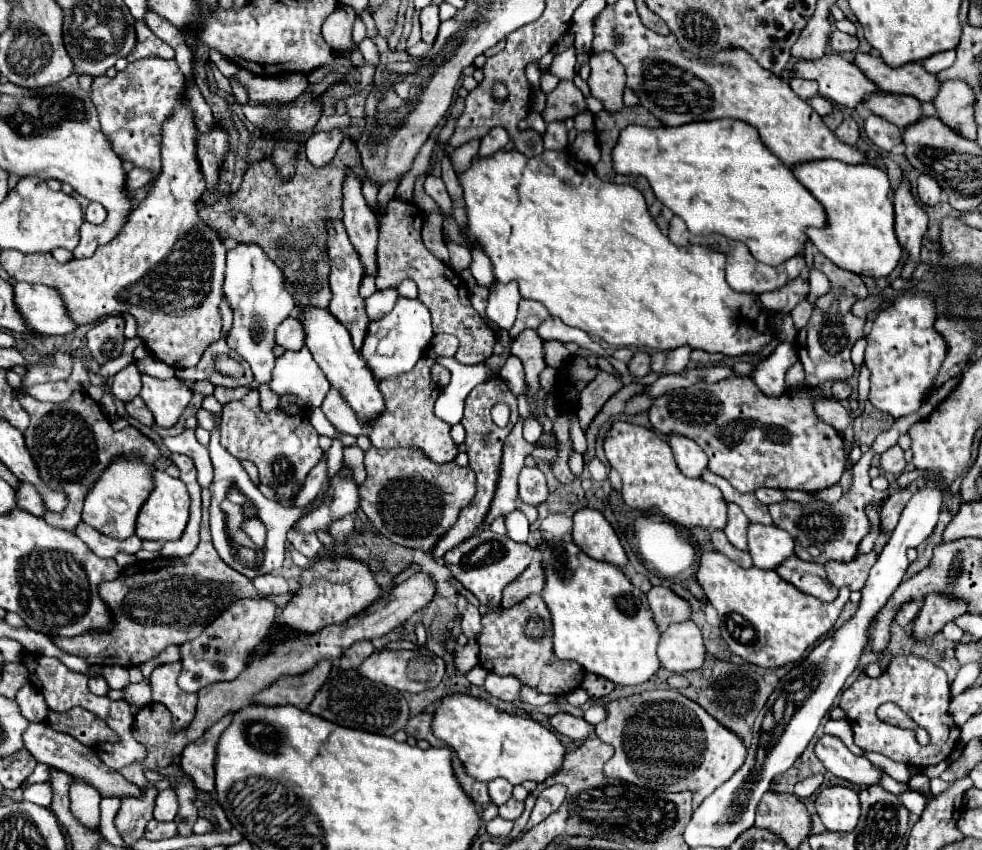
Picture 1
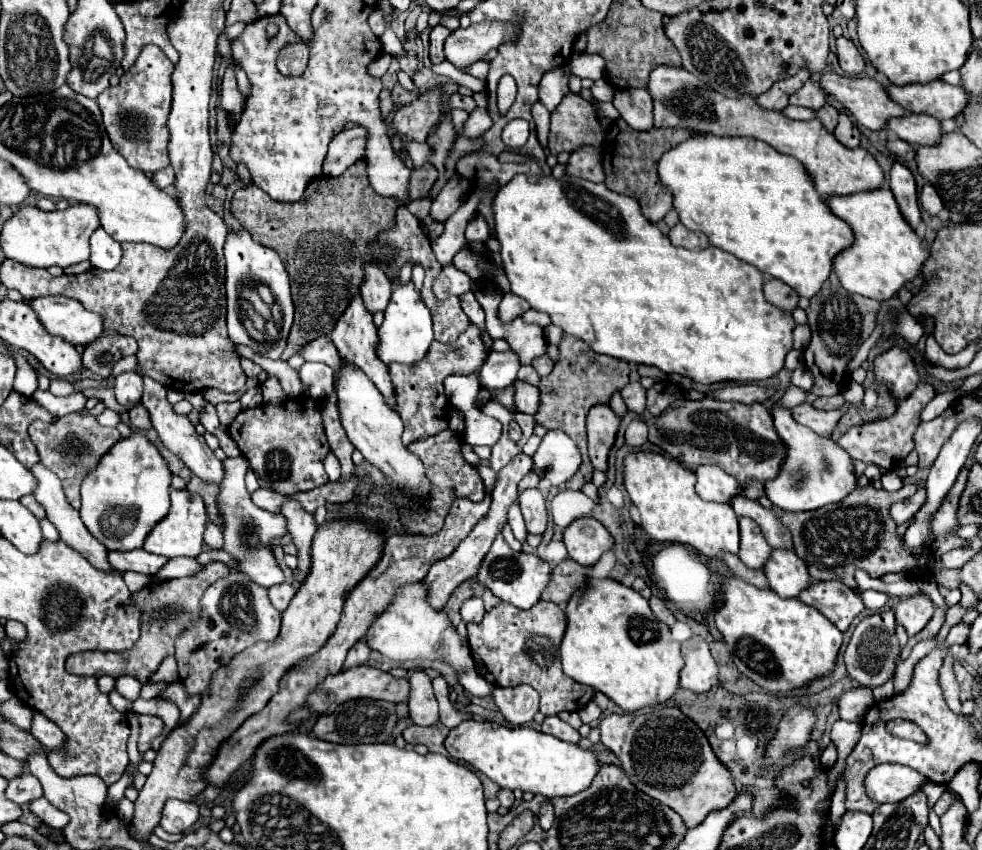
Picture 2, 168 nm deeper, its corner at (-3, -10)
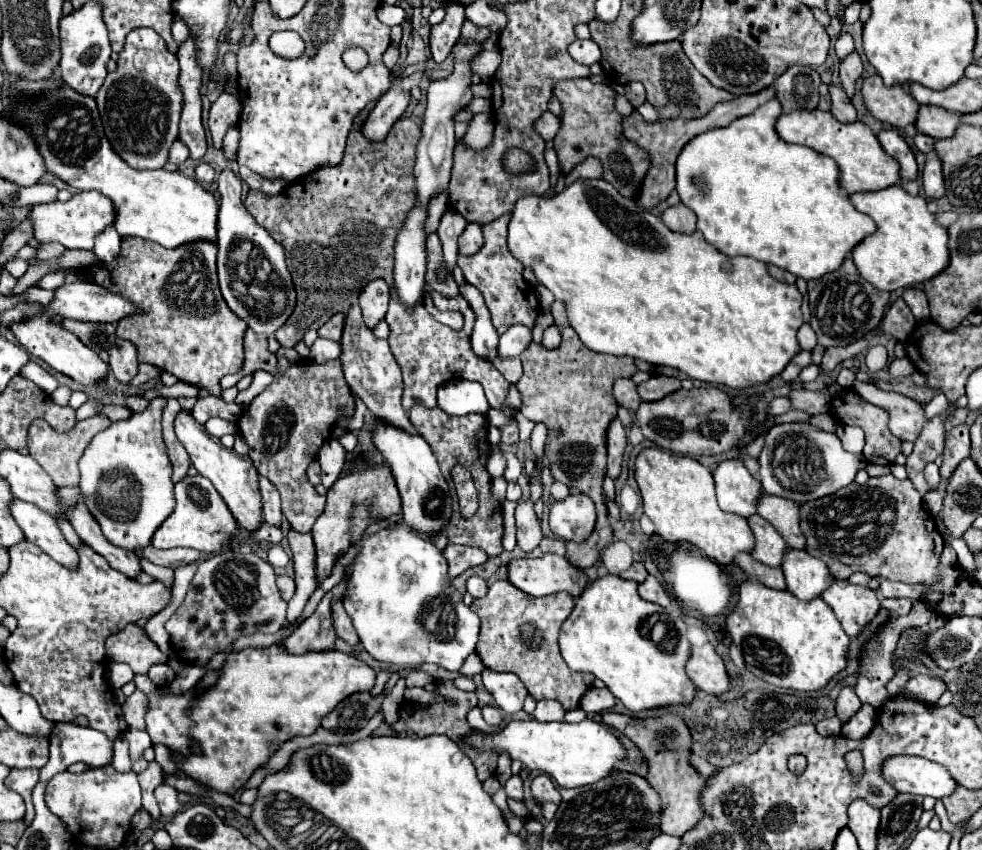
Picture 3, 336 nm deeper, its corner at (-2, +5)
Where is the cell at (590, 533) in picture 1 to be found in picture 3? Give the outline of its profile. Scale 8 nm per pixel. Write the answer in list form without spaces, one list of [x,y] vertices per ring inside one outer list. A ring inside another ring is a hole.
[[[571,493],[549,507],[549,527],[565,541],[585,541],[595,519],[595,505],[585,493]]]

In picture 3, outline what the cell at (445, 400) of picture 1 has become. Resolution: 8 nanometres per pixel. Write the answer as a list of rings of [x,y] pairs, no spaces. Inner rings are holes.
[[[515,325],[509,327],[501,339],[499,339],[499,355],[505,357],[519,357],[519,353],[523,353],[529,343],[531,343],[531,329],[525,325]]]

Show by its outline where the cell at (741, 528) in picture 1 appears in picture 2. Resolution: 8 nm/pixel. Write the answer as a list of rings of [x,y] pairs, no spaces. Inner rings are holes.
[[[740,518],[740,550],[738,558],[750,568],[762,568],[766,556],[770,554],[770,546],[764,540],[758,524],[752,518]]]

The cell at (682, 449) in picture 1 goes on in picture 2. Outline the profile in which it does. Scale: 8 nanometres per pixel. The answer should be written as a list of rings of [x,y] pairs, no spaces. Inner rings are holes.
[[[702,464],[694,470],[694,474],[696,474],[696,494],[702,500],[728,502],[730,496],[740,494],[738,482],[714,464]]]

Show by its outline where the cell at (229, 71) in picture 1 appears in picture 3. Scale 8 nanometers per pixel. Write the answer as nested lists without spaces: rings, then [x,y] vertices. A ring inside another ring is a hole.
[[[221,93],[219,99],[213,103],[213,107],[209,111],[209,133],[211,133],[215,149],[221,147],[221,141],[223,141],[227,129],[237,123],[239,111],[241,111],[239,99],[229,93]]]

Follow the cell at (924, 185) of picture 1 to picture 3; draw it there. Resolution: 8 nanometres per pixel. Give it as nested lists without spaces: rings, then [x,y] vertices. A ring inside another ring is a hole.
[[[933,157],[925,163],[923,169],[923,189],[929,199],[939,199],[945,195],[945,183],[943,183],[943,165],[939,157]]]

